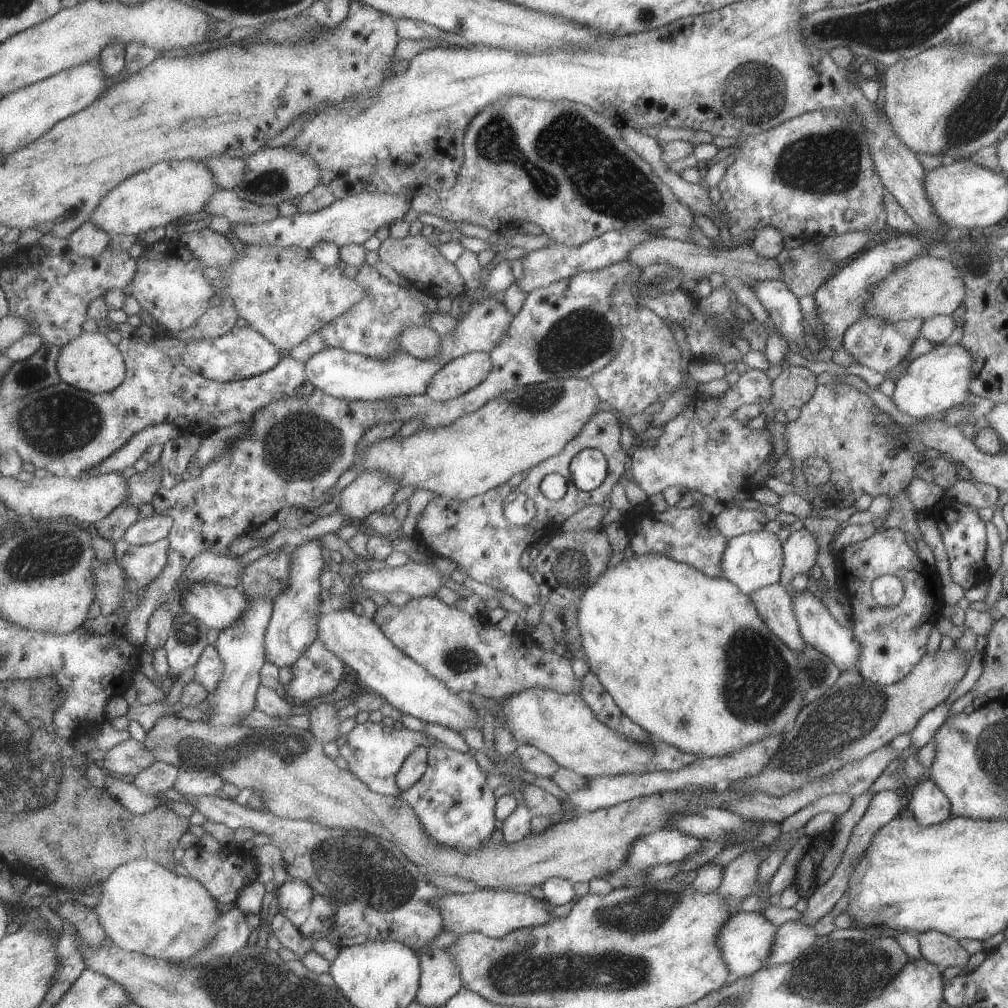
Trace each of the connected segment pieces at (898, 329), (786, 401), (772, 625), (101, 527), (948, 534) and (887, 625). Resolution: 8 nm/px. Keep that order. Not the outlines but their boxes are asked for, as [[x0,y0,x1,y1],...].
[[843,315,923,375],[770,366,818,410],[750,583,806,653],[93,504,140,543],[930,496,992,592],[835,527,946,686]]

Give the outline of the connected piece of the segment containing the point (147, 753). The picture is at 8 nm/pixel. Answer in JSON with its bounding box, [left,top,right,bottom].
[104,739,157,777]

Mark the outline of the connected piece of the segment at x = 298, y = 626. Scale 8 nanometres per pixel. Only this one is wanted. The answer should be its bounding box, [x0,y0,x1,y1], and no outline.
[267,522,360,669]

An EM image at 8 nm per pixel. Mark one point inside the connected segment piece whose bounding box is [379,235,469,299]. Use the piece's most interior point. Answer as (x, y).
(424, 265)

